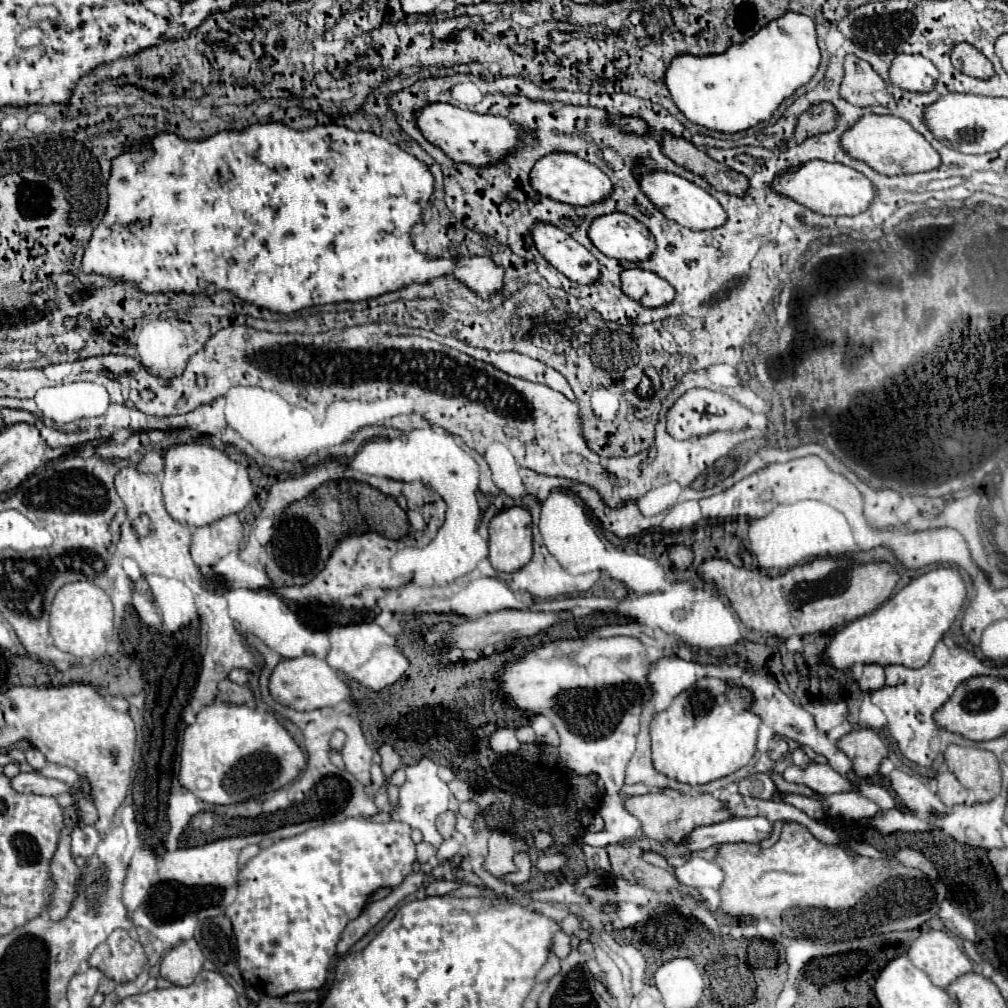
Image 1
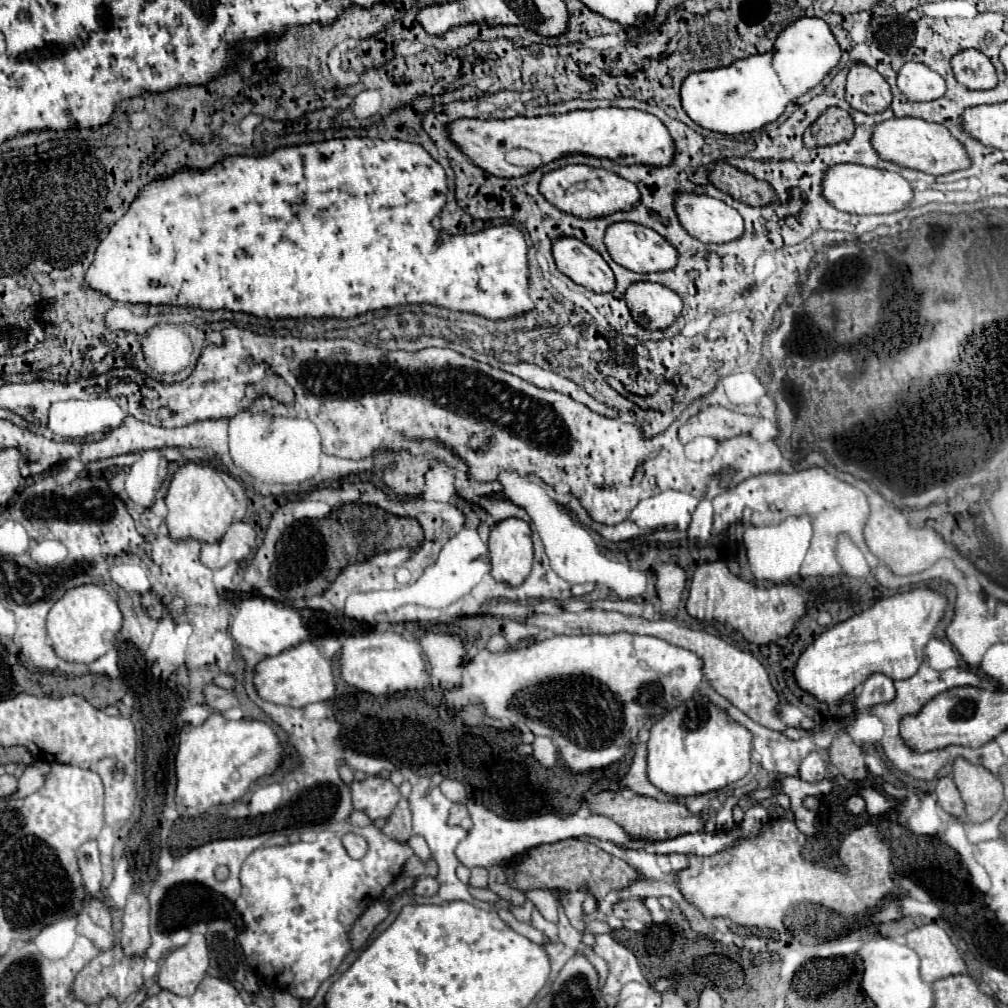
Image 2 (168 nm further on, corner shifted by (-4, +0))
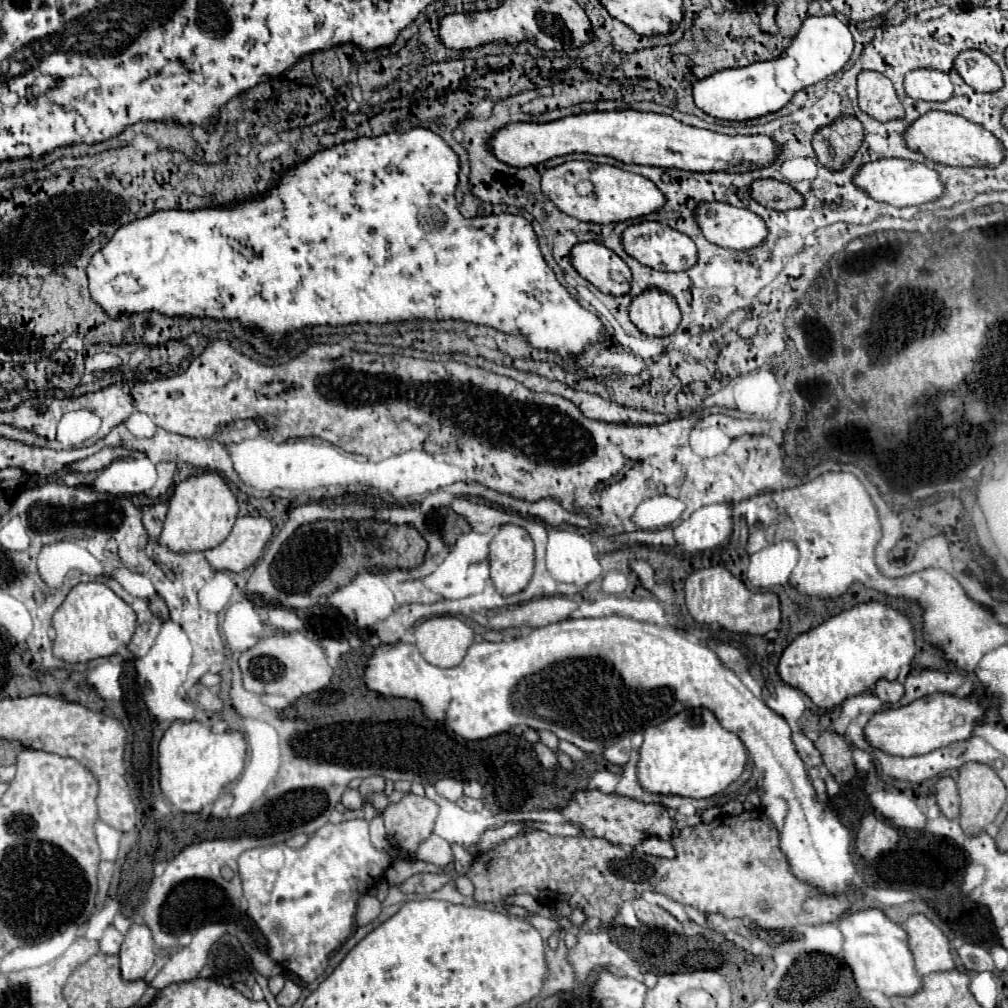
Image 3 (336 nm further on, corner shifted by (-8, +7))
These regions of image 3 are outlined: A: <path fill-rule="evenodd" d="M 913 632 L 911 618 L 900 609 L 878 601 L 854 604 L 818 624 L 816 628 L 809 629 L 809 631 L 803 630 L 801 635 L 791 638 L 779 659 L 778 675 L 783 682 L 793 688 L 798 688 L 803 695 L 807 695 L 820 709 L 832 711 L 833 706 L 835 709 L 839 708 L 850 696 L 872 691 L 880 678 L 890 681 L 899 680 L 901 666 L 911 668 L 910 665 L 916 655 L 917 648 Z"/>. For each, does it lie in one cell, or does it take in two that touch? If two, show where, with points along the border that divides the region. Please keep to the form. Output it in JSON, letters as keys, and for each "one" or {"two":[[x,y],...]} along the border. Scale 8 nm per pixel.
{"A":"one"}

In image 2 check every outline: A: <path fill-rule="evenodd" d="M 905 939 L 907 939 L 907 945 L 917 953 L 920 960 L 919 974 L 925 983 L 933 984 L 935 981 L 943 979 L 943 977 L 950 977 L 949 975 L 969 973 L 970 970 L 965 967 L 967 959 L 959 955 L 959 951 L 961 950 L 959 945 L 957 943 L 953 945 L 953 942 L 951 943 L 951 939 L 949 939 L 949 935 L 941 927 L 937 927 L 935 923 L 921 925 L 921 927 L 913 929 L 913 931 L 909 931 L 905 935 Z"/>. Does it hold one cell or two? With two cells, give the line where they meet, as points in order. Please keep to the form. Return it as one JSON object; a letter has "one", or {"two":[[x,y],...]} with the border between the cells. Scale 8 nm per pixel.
{"A":"one"}

